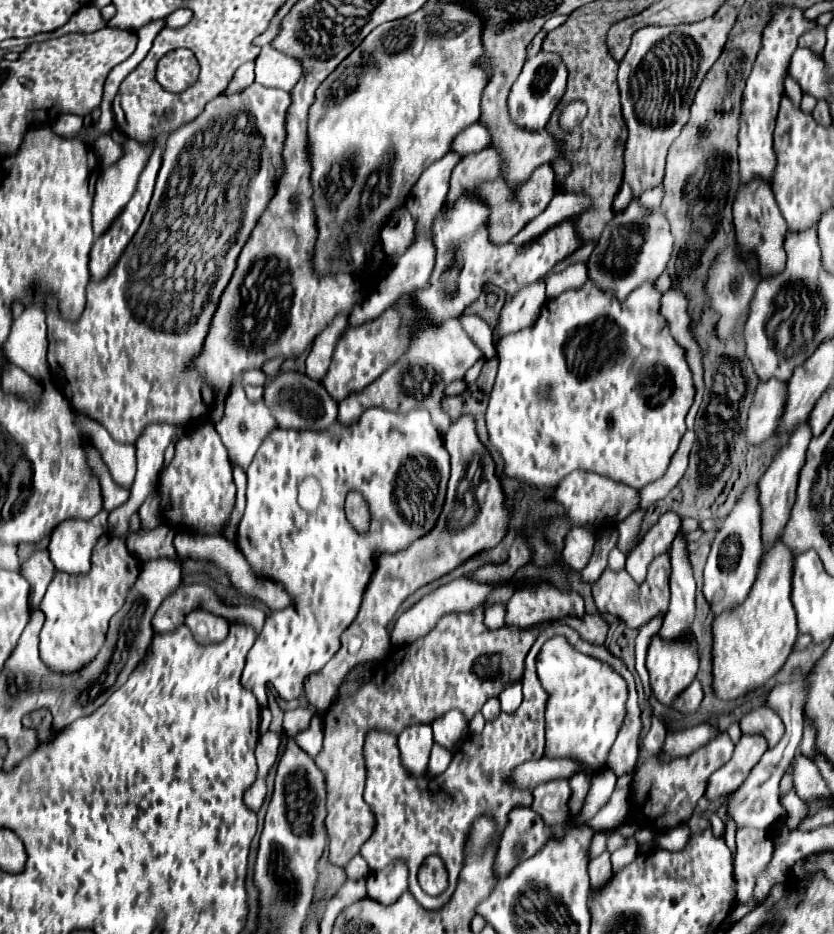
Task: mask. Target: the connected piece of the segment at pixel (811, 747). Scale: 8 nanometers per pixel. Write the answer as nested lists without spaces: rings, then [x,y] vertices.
[[[806,725],[804,727],[804,737],[802,737],[802,743],[800,743],[800,751],[802,755],[810,757],[814,751],[816,751],[816,745],[814,745],[814,731]]]

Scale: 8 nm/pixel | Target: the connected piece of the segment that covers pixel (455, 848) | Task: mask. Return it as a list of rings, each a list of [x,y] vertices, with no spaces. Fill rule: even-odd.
[[[552,627],[540,633],[526,657],[526,671],[522,677],[524,701],[518,711],[514,711],[512,715],[500,713],[498,719],[488,721],[480,735],[472,735],[459,747],[458,753],[454,753],[454,759],[444,775],[432,777],[433,780],[428,772],[424,773],[424,777],[408,775],[400,765],[396,735],[370,731],[366,737],[366,803],[374,813],[376,825],[370,839],[362,845],[362,857],[372,871],[384,869],[392,859],[406,859],[410,867],[410,893],[424,909],[440,909],[450,901],[464,861],[464,843],[468,839],[472,821],[478,815],[492,815],[498,821],[500,829],[504,829],[506,815],[512,807],[528,807],[532,803],[532,793],[516,789],[510,775],[516,765],[528,759],[540,759],[544,755],[544,703],[548,694],[534,671],[534,663],[538,651],[542,649],[542,643],[548,637],[552,637]],[[428,855],[440,855],[450,875],[448,889],[438,897],[426,895],[416,879],[418,867]]]

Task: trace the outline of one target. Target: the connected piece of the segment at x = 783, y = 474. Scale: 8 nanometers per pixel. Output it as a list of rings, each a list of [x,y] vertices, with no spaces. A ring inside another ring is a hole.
[[[802,423],[796,427],[794,435],[790,437],[788,445],[782,447],[776,455],[776,459],[772,461],[772,465],[768,467],[768,471],[764,473],[764,477],[760,479],[760,509],[762,509],[762,545],[764,545],[764,553],[780,539],[788,517],[790,517],[790,507],[794,505],[796,499],[796,483],[798,483],[798,473],[802,469],[804,463],[804,455],[806,455],[806,447],[810,443],[812,435],[810,435],[810,427],[808,423]]]

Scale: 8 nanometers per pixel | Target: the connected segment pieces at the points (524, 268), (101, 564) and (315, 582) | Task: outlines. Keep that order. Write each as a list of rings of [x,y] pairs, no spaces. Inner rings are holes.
[[[460,197],[450,213],[438,215],[432,229],[438,255],[430,287],[414,291],[416,303],[420,305],[420,309],[428,313],[428,317],[434,323],[442,323],[450,317],[462,315],[464,309],[478,299],[486,283],[494,283],[508,295],[514,295],[518,287],[534,283],[540,277],[548,275],[554,263],[558,263],[560,259],[564,259],[582,245],[572,221],[564,221],[552,227],[542,237],[538,237],[530,247],[516,247],[512,243],[494,245],[488,239],[486,219],[488,219],[488,205],[476,197]]]
[[[112,533],[100,535],[92,551],[92,575],[66,575],[56,569],[52,583],[40,603],[40,611],[46,615],[44,627],[40,631],[40,659],[58,673],[74,673],[98,655],[110,617],[124,605],[128,589],[138,579],[138,559],[126,549],[122,537]]]
[[[370,407],[350,425],[336,419],[324,431],[276,427],[268,433],[248,467],[246,511],[238,525],[236,547],[242,551],[252,571],[278,579],[278,583],[290,591],[294,603],[266,618],[264,631],[258,635],[246,659],[242,685],[254,693],[261,709],[268,707],[268,683],[282,699],[298,699],[302,695],[304,679],[322,669],[338,651],[340,635],[358,615],[362,593],[372,577],[374,551],[396,553],[434,527],[446,497],[448,475],[450,455],[430,423],[430,413],[424,409],[392,413],[382,407]],[[306,479],[320,485],[320,503],[314,509],[298,503],[298,491]],[[350,491],[360,491],[368,503],[370,527],[366,533],[358,533],[346,519],[344,499]]]

